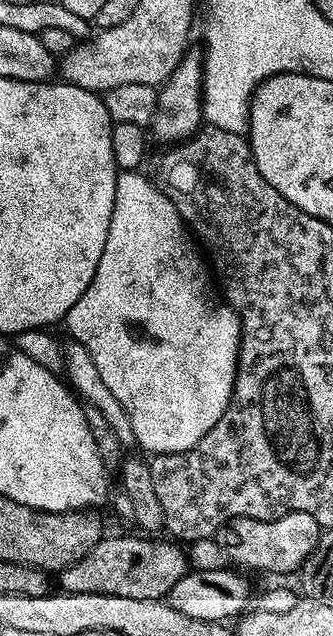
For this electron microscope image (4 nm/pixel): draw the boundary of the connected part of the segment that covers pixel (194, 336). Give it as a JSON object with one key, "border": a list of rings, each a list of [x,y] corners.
{"border":[[[137,170],[120,172],[117,175],[114,186],[114,214],[110,214],[110,234],[106,234],[106,250],[102,250],[102,262],[98,262],[98,270],[90,286],[86,286],[86,294],[82,294],[82,298],[78,298],[78,302],[74,302],[74,306],[68,312],[66,325],[68,324],[68,332],[72,335],[69,337],[75,343],[86,346],[90,358],[94,358],[94,366],[98,366],[98,374],[102,374],[102,382],[106,382],[110,394],[114,394],[114,398],[122,402],[122,410],[126,410],[130,418],[136,444],[144,447],[148,454],[189,452],[191,448],[198,446],[198,442],[202,442],[202,438],[206,438],[206,434],[210,434],[210,430],[214,430],[218,418],[222,418],[229,402],[232,401],[232,391],[236,381],[236,363],[240,357],[240,317],[227,302],[218,298],[214,291],[214,280],[210,275],[209,265],[201,249],[194,243],[174,202],[170,202],[170,198],[162,194],[155,179],[148,177],[147,180],[142,173],[143,171]]]}

